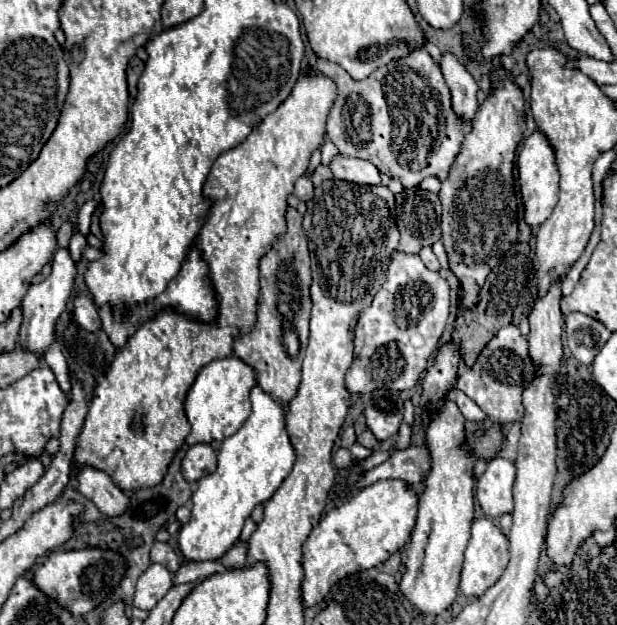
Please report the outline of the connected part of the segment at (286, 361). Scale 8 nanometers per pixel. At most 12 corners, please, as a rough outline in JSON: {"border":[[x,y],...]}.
{"border":[[302,217],[260,261],[258,319],[234,341],[286,409],[308,345]]}

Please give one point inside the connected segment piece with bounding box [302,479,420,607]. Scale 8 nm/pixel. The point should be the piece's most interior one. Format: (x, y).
(366, 529)

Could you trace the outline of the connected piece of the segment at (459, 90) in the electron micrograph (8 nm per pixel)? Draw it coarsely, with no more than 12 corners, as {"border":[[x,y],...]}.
{"border":[[452,53],[440,65],[454,111],[470,121],[478,111],[478,85]]}

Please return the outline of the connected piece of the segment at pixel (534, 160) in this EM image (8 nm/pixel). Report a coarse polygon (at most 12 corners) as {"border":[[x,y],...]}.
{"border":[[540,131],[518,155],[524,221],[538,227],[558,199],[554,151]]}

